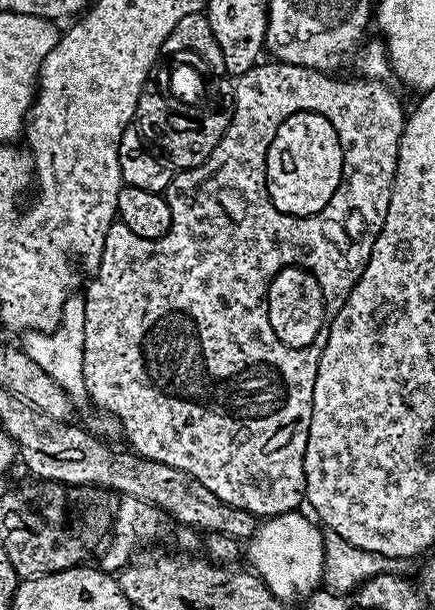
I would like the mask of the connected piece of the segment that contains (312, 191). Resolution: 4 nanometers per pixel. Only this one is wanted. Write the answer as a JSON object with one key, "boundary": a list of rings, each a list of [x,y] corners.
{"boundary":[[[312,110],[292,113],[275,130],[274,140],[267,149],[266,182],[273,208],[286,216],[305,218],[321,215],[322,210],[335,199],[335,192],[342,180],[342,148],[332,123],[328,118]]]}

